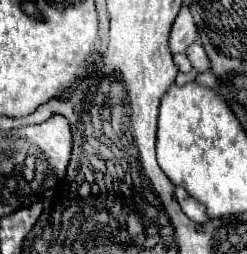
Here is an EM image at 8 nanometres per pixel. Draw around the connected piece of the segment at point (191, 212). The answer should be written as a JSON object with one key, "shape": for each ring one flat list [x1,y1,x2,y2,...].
{"shape":[[177,186,177,188,175,188,175,196,177,196,177,202,179,202,179,206,181,206,181,210,185,212,187,218,191,218,193,222,201,222,201,224,209,220,207,214,205,214,205,206,199,204,197,200,193,200,193,198,187,194,185,188]]}

